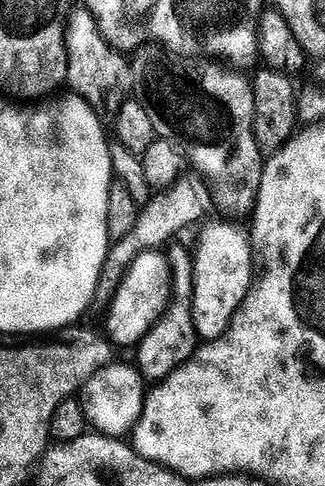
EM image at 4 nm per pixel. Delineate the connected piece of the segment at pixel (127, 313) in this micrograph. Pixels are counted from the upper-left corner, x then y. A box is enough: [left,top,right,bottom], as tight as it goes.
[107,250,173,348]

